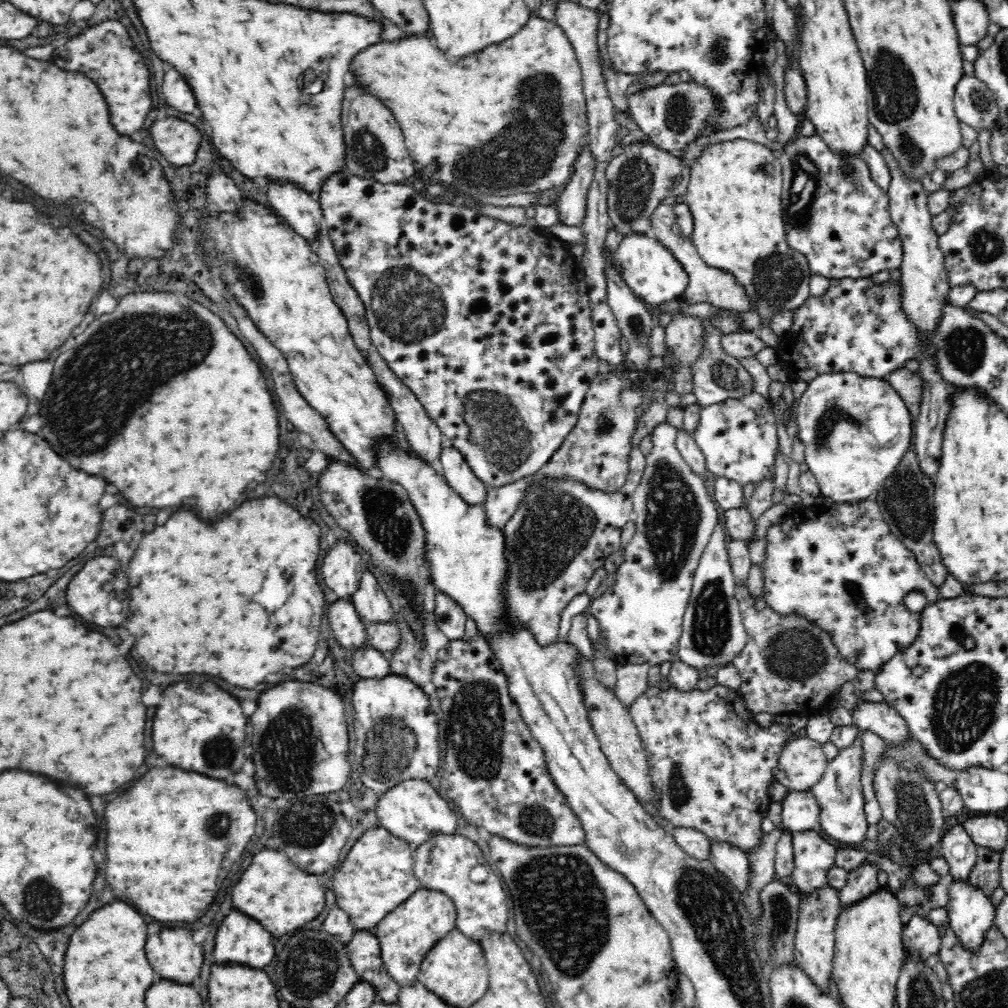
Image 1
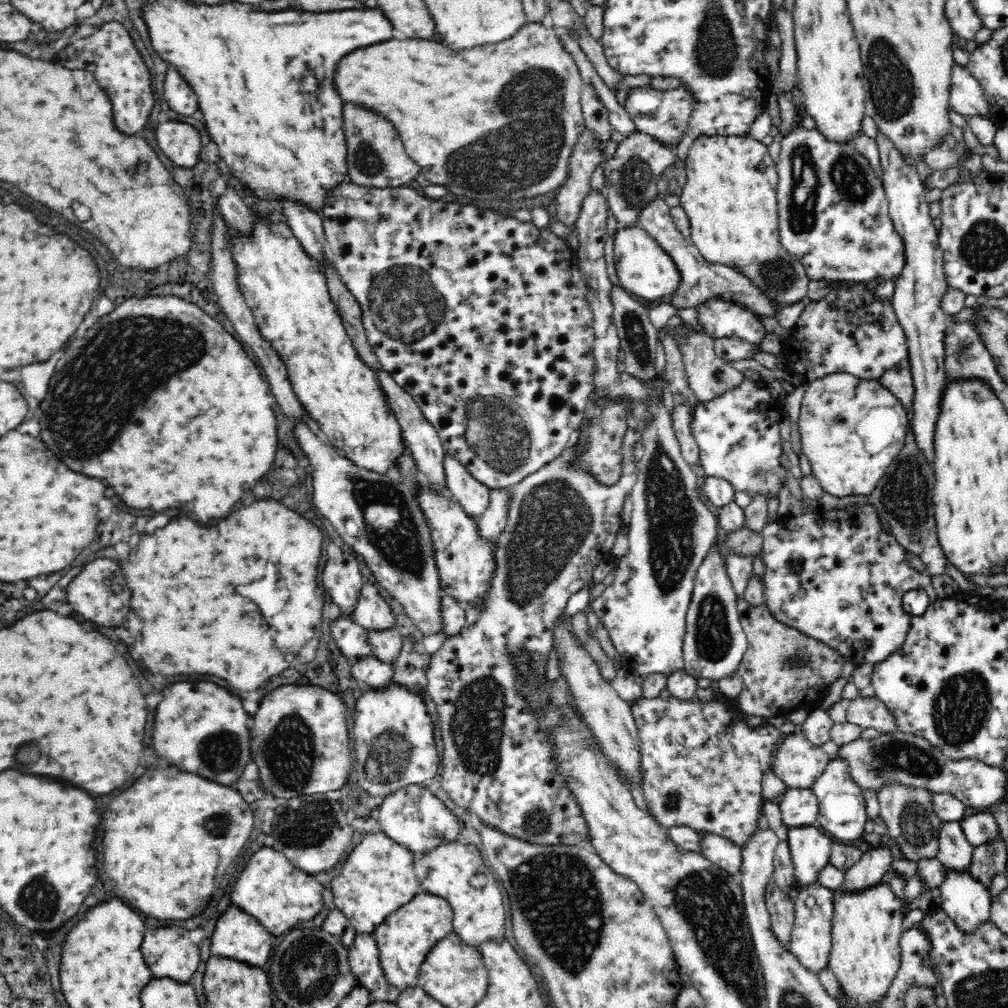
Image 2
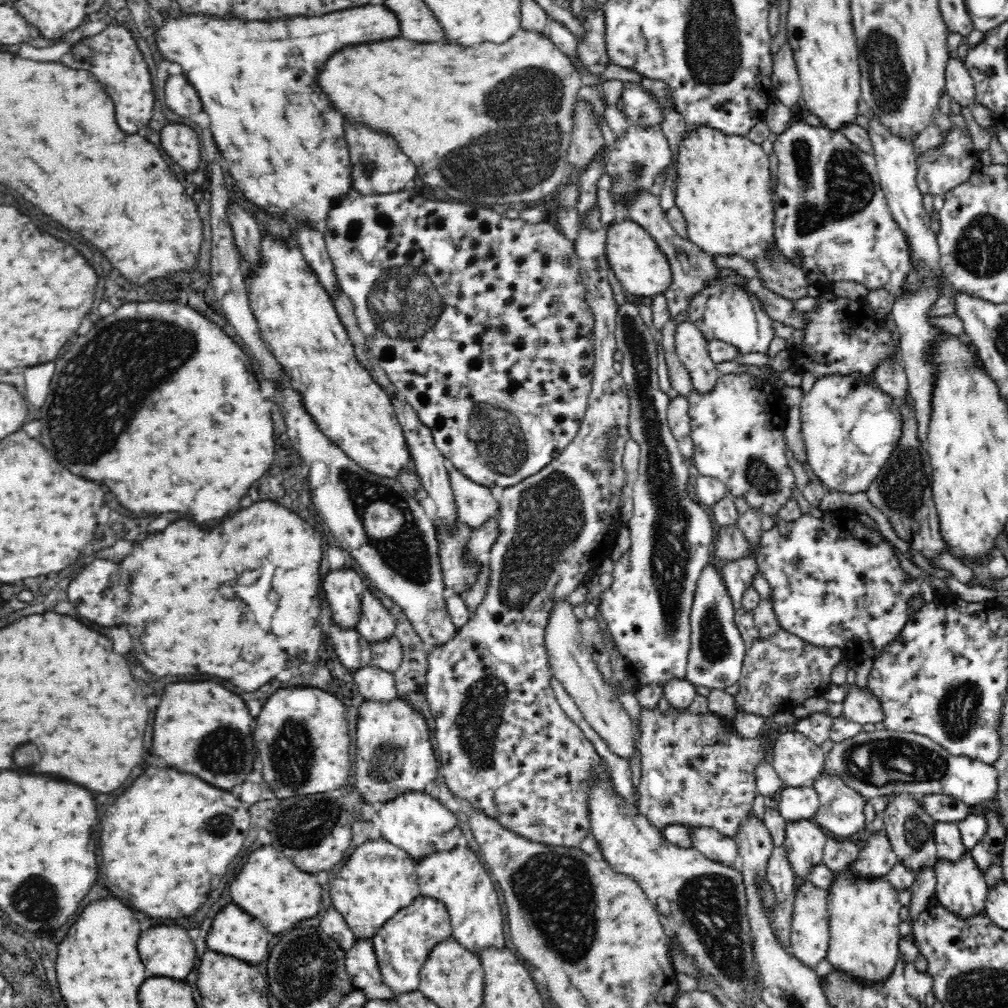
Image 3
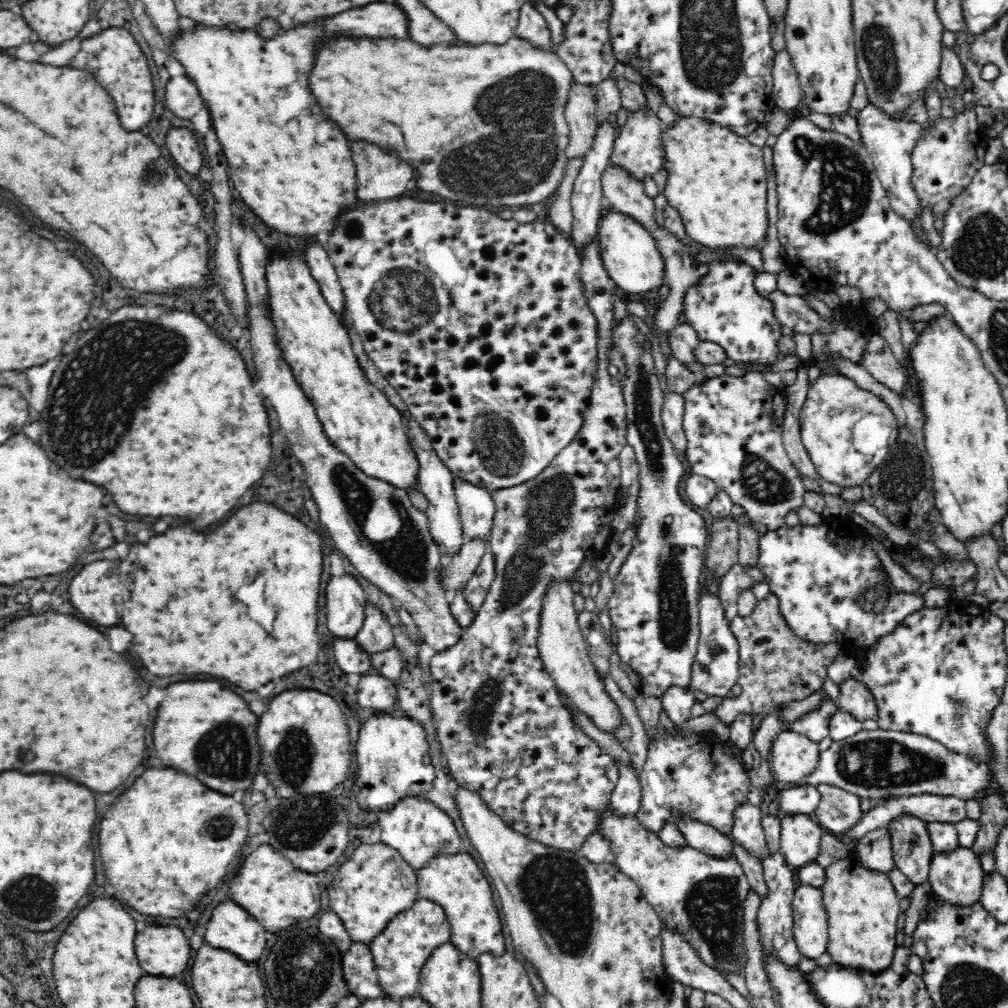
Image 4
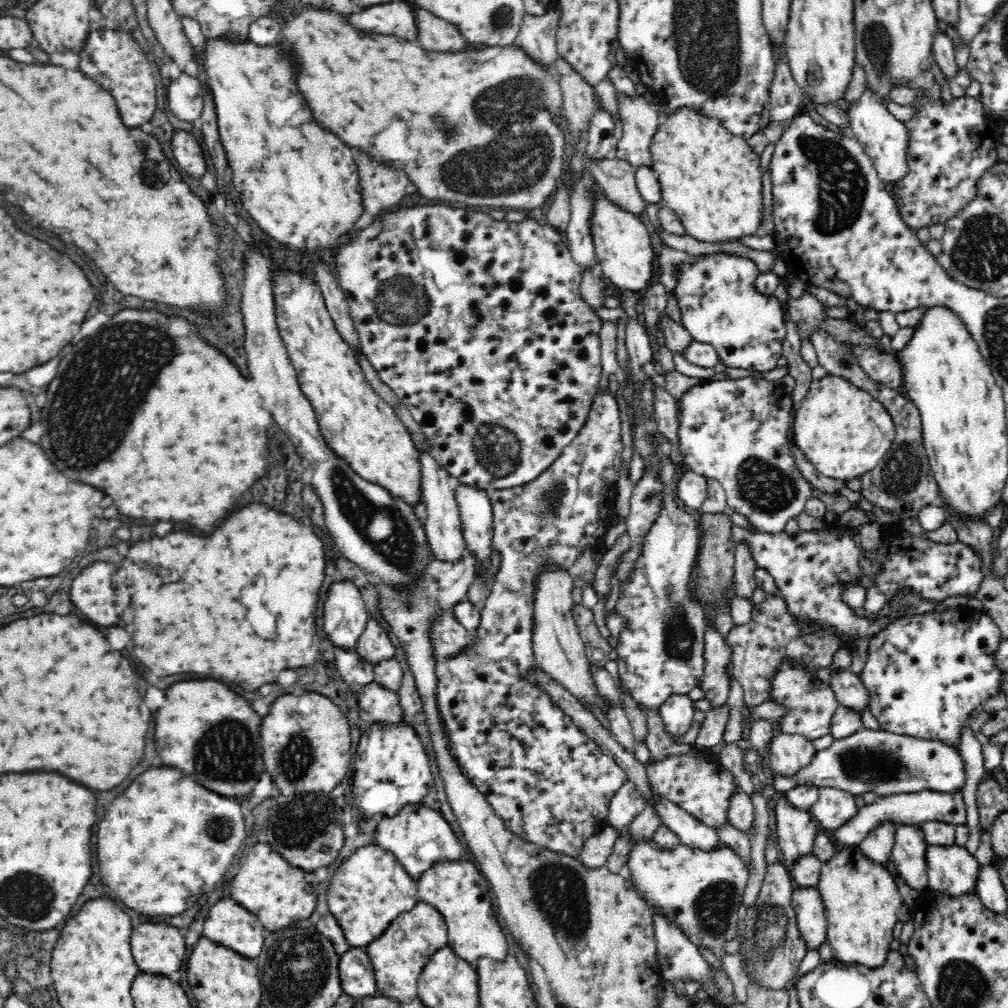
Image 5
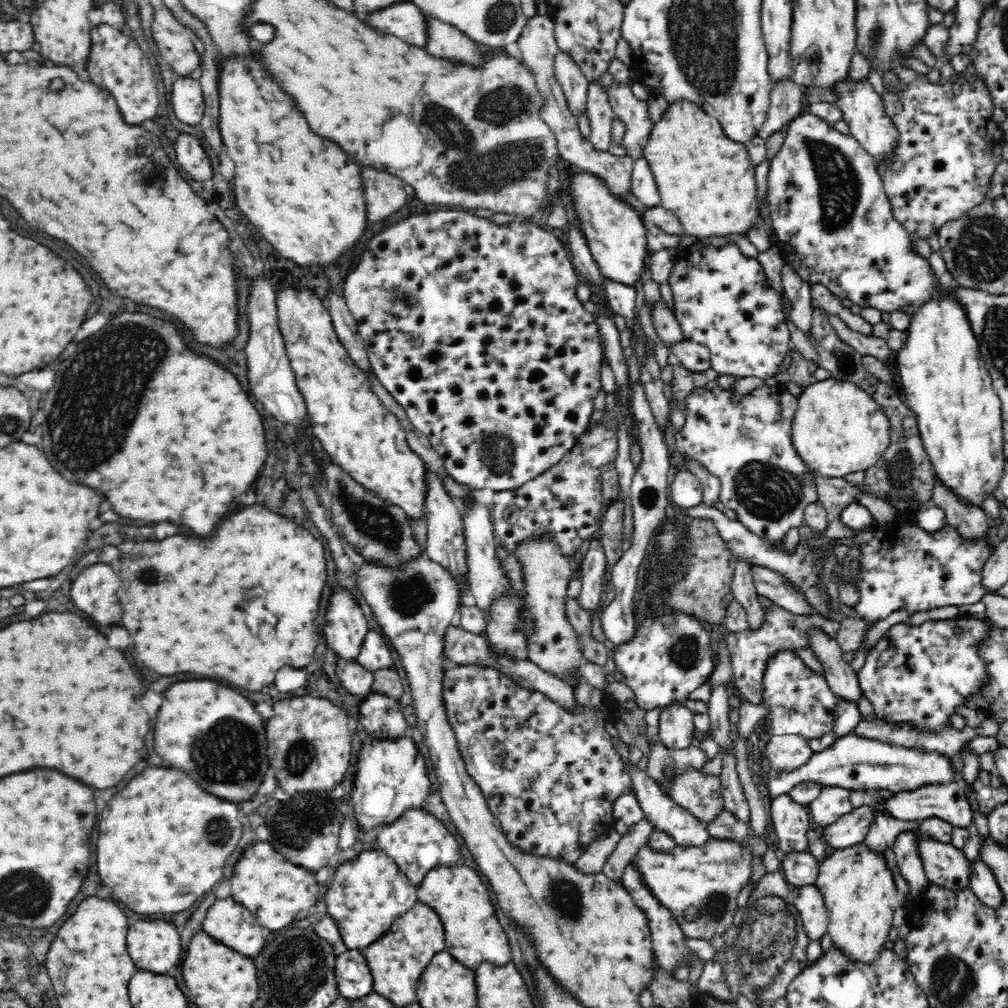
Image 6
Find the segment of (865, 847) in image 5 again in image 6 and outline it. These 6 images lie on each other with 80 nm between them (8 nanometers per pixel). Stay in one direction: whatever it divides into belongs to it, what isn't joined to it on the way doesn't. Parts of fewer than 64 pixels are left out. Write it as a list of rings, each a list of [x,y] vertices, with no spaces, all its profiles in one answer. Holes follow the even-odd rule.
[[[881,798],[872,801],[874,807],[874,820],[871,820],[868,834],[863,840],[867,847],[874,852],[883,852],[888,846],[893,846],[896,837],[904,831],[916,828],[916,822],[906,823],[894,818],[890,812],[885,810]]]

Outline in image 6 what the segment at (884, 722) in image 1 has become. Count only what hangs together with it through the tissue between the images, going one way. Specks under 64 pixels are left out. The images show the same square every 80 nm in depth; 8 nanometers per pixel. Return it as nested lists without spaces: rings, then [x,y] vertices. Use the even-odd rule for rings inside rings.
[[[822,629],[806,631],[807,648],[812,651],[822,666],[822,676],[829,687],[839,696],[850,702],[857,702],[863,695],[859,676],[844,659],[844,652],[838,643]]]

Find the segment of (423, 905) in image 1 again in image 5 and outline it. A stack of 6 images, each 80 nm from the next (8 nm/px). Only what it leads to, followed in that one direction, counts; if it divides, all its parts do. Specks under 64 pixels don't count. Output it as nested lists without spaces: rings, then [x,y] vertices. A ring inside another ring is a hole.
[[[418,901],[412,910],[399,914],[390,926],[364,949],[376,977],[378,994],[398,1002],[410,1002],[417,997],[419,976],[429,958],[447,946],[446,922],[430,903]]]

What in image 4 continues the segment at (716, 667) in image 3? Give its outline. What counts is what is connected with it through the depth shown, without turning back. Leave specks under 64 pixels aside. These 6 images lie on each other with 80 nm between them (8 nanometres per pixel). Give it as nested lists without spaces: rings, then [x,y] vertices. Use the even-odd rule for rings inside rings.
[[[704,588],[700,596],[700,636],[698,656],[693,665],[691,686],[702,690],[707,696],[728,697],[730,688],[738,680],[739,647],[736,637],[730,633],[731,629],[724,617],[724,608],[718,593],[711,593]]]

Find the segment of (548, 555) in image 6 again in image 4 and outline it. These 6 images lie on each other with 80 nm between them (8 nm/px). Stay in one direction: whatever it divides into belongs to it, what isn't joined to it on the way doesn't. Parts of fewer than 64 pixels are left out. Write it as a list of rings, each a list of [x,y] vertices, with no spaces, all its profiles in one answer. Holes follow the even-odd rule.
[[[568,582],[552,586],[548,598],[544,598],[544,614],[540,616],[539,637],[536,638],[539,656],[550,678],[558,690],[572,699],[573,704],[604,733],[614,734],[614,728],[620,724],[620,709],[603,685],[603,679],[588,656],[589,648],[578,628],[577,611],[574,610],[575,592]]]

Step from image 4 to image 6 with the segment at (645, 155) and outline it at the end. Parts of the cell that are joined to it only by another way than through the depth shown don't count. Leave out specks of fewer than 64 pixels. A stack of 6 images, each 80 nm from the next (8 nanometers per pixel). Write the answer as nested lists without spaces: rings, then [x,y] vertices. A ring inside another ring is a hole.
[[[612,82],[606,88],[614,115],[626,125],[626,136],[622,147],[636,159],[643,157],[654,123],[650,122],[647,102],[636,99],[632,93],[632,84]]]

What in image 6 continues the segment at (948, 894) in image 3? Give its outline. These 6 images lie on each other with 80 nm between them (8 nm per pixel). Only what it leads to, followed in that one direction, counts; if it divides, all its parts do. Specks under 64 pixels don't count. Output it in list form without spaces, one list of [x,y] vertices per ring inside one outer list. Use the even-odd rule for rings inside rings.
[[[916,824],[916,828],[908,831],[912,831],[916,835],[916,849],[918,849],[918,854],[922,860],[925,874],[932,884],[943,886],[945,889],[950,890],[968,888],[968,878],[971,877],[971,862],[966,860],[966,856],[960,849],[956,849],[951,842],[940,842],[927,834],[922,834],[919,831],[918,824]]]

